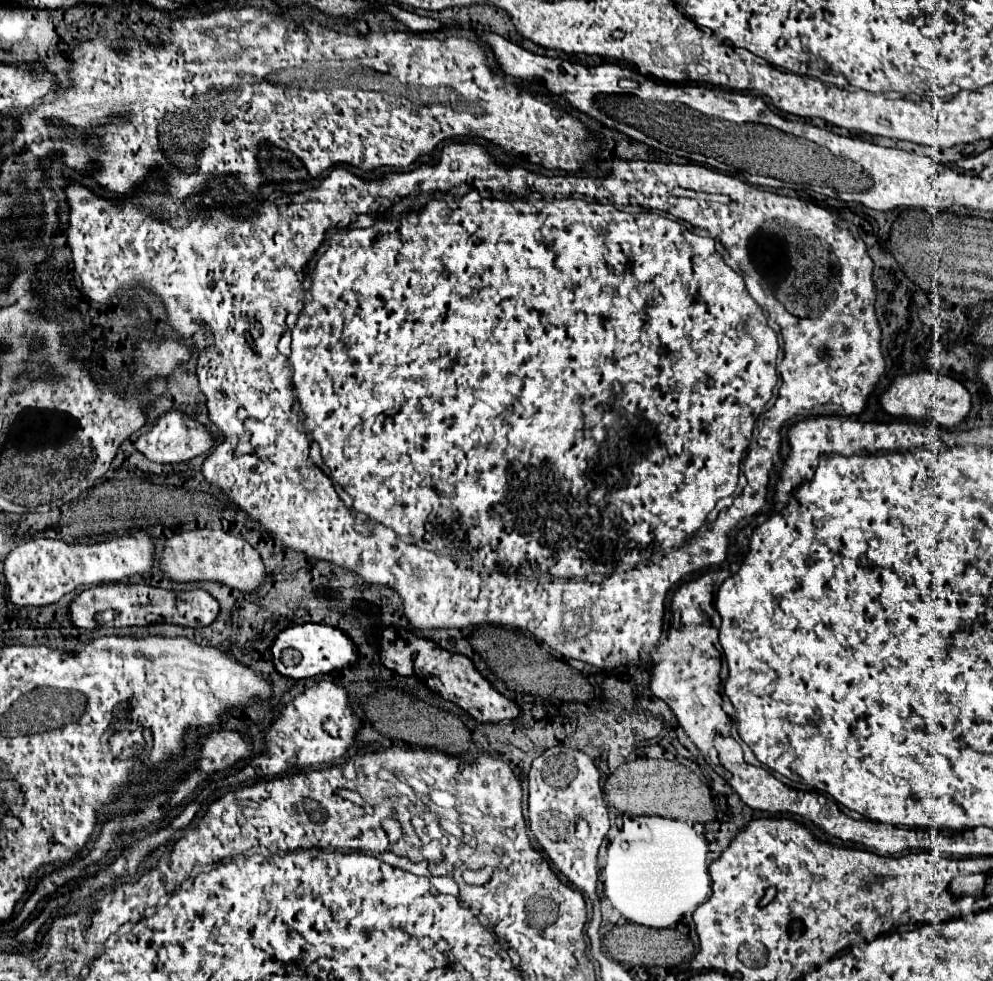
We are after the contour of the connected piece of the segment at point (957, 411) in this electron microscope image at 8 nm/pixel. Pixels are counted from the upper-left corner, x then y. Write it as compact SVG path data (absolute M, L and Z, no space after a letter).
M913 373L897 377L891 387L881 395L881 405L887 413L899 419L933 419L937 425L951 429L957 427L971 411L971 395L957 379L941 373Z

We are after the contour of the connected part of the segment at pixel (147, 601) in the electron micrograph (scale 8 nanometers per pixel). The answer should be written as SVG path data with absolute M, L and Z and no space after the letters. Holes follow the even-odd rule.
M99 585L83 591L73 603L71 603L71 621L79 629L95 629L99 625L103 627L131 627L131 625L147 625L155 621L163 623L177 623L187 627L207 627L211 625L219 613L219 601L207 593L205 589L193 589L193 591L167 591L161 587L151 585ZM113 609L117 611L115 619L109 623L99 623L99 613Z

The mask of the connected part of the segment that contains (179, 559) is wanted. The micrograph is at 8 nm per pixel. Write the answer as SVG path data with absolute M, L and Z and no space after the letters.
M195 529L173 535L161 553L161 571L165 577L179 583L207 579L247 593L257 591L265 583L265 565L261 555L245 539L215 529Z

